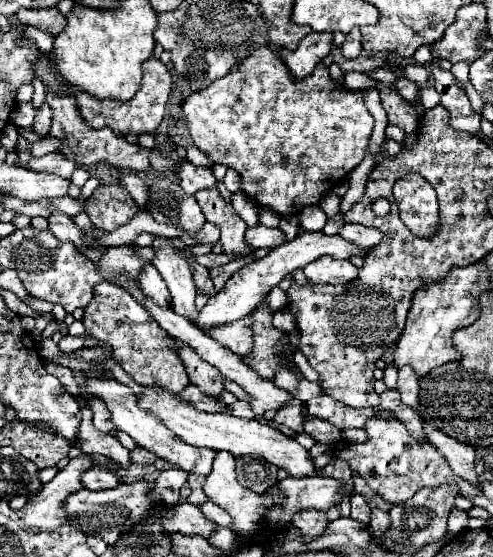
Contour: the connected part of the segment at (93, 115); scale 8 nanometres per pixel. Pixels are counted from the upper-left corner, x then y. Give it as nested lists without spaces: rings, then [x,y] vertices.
[[[40,56],[38,62],[34,64],[34,74],[36,78],[40,78],[46,86],[54,88],[54,90],[68,90],[76,96],[78,100],[78,108],[82,112],[82,118],[92,124],[92,128],[112,128],[114,134],[118,136],[124,136],[126,132],[132,132],[132,134],[152,134],[158,124],[162,122],[162,116],[164,116],[164,108],[166,108],[166,100],[168,100],[168,94],[170,94],[170,88],[172,88],[172,76],[168,72],[168,68],[156,60],[156,58],[150,58],[146,60],[144,64],[144,78],[142,78],[142,86],[140,90],[136,92],[134,100],[128,100],[126,104],[114,104],[114,100],[90,100],[90,96],[86,96],[86,92],[78,92],[78,88],[62,88],[60,82],[54,78],[54,74],[48,70],[48,58],[46,56]]]

